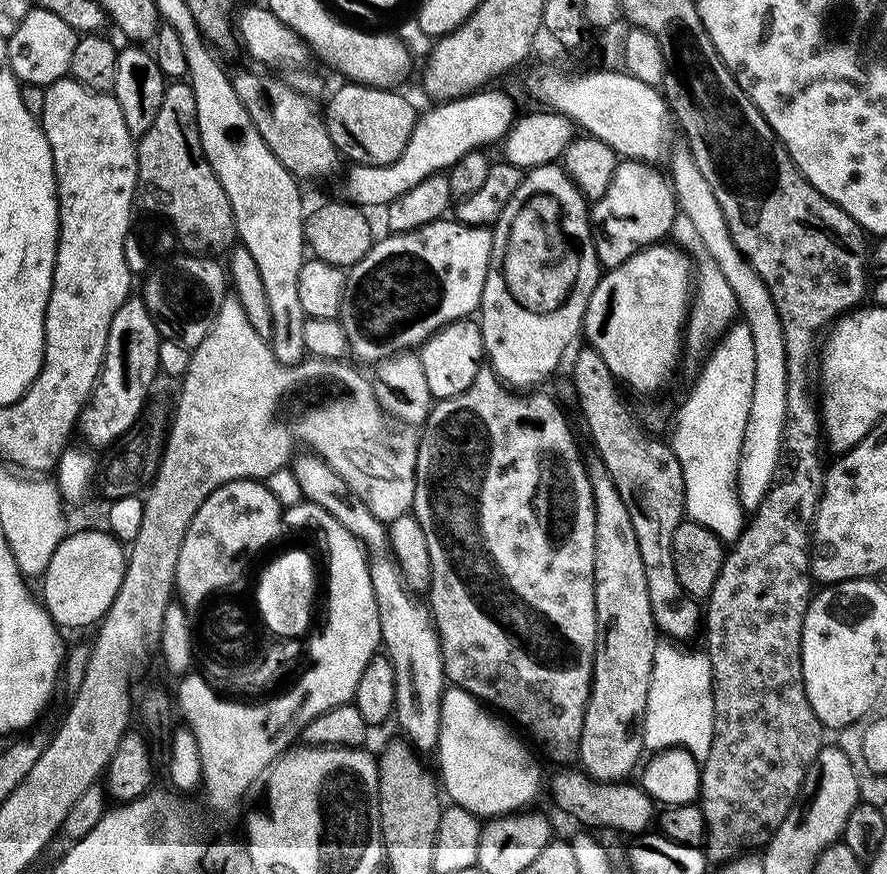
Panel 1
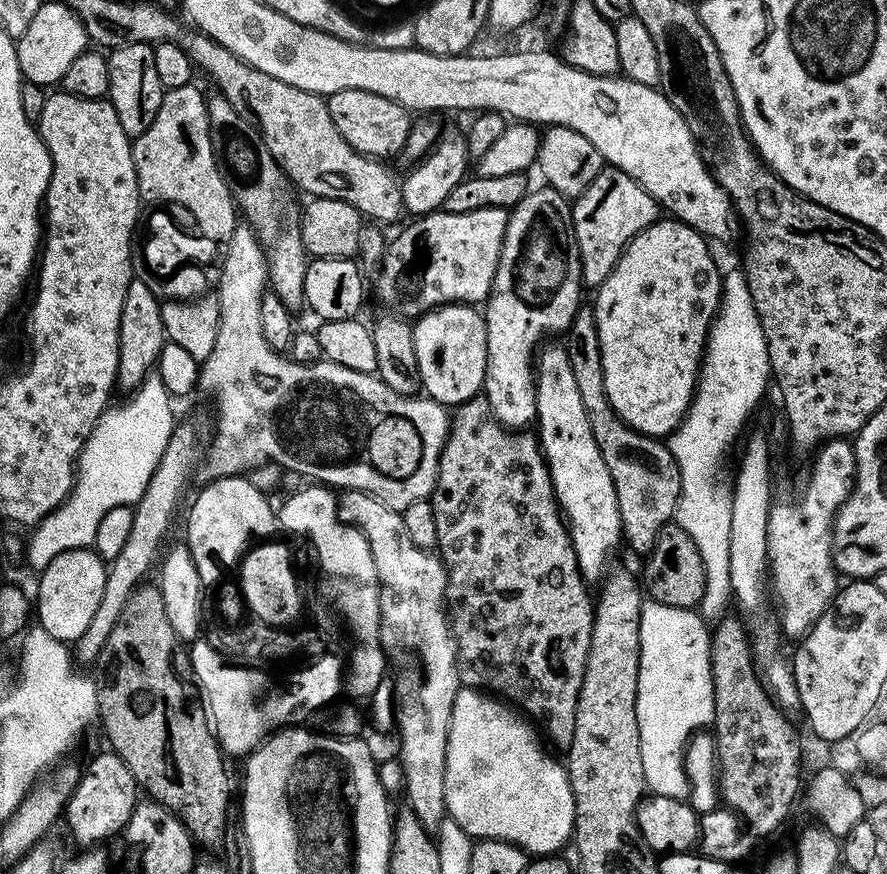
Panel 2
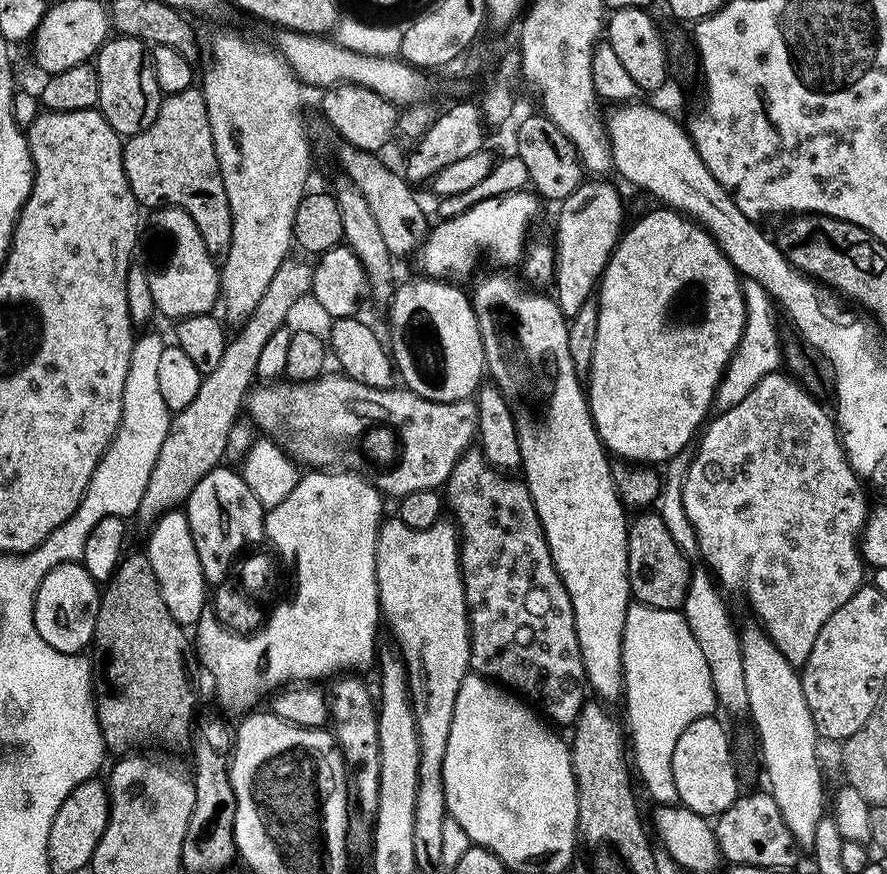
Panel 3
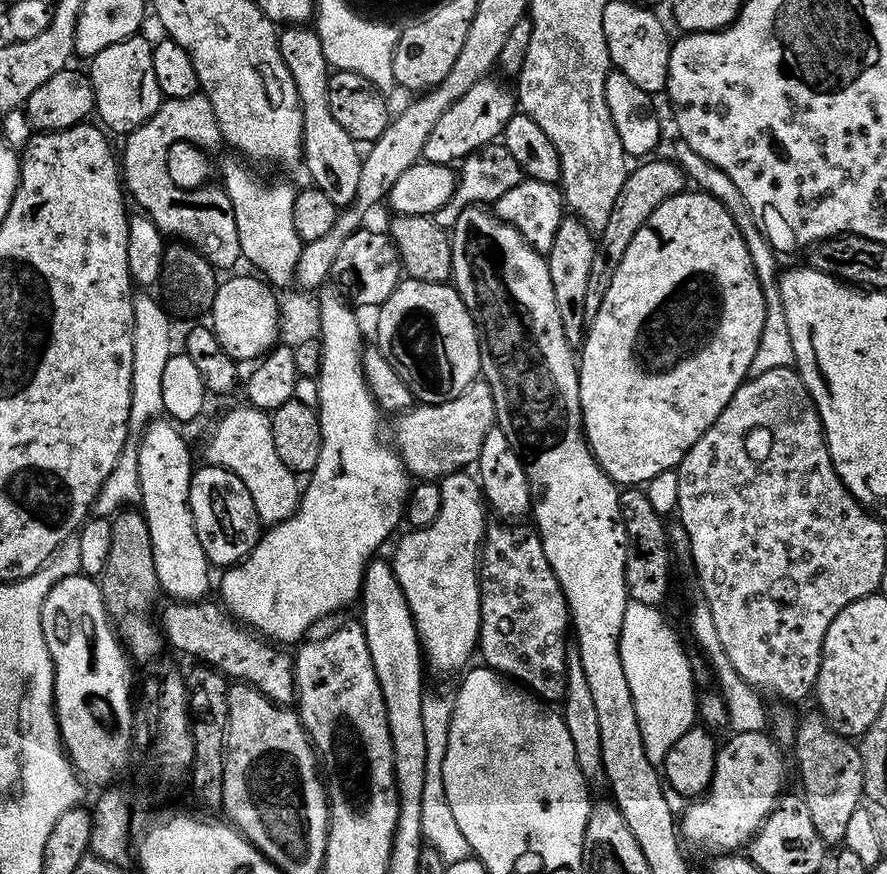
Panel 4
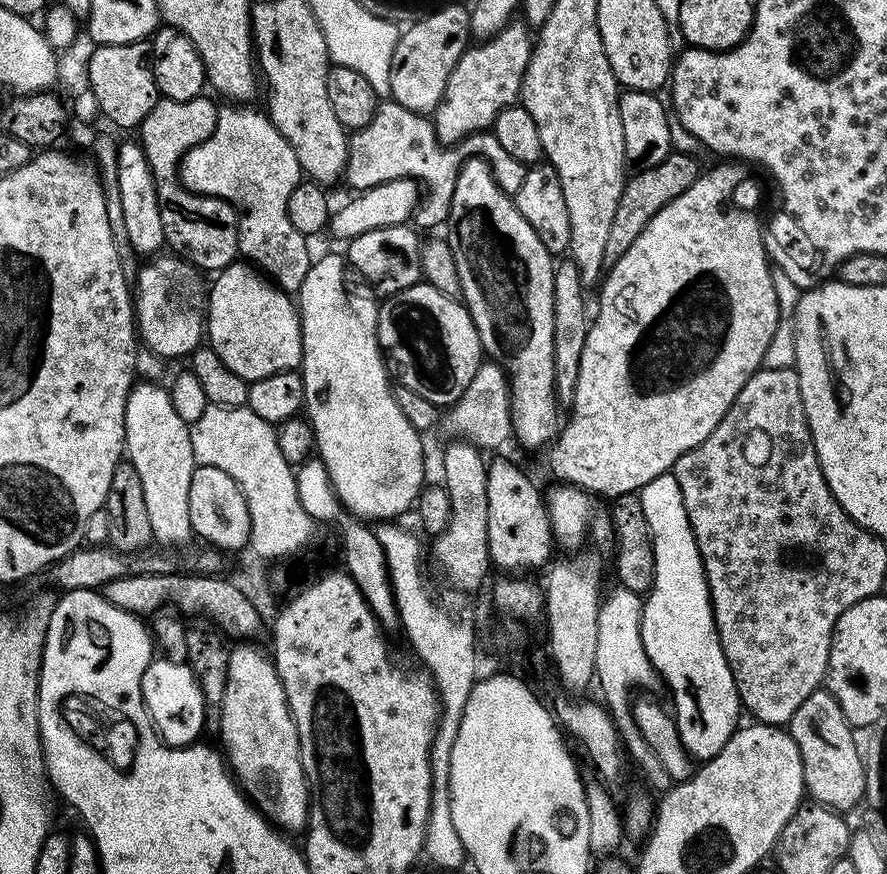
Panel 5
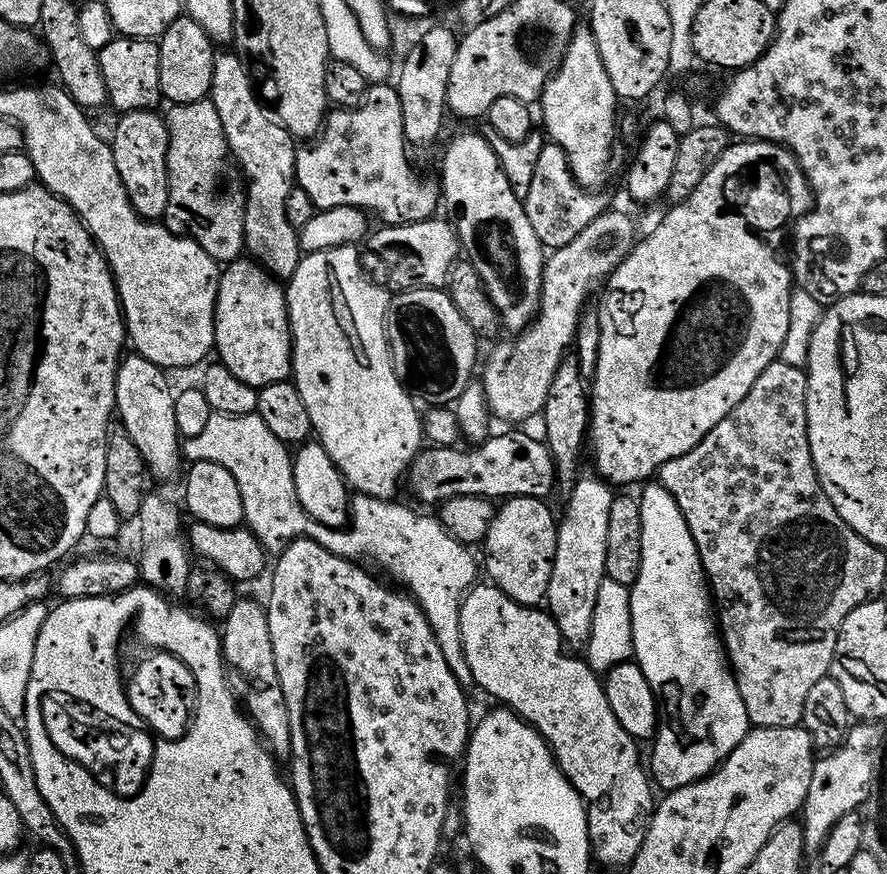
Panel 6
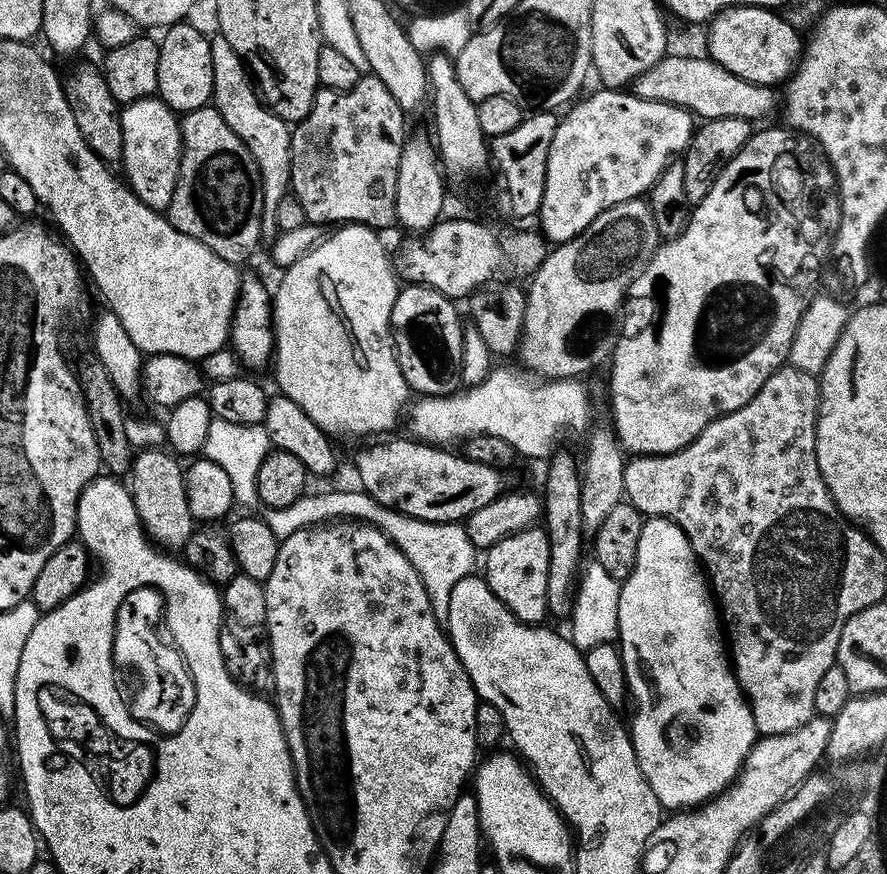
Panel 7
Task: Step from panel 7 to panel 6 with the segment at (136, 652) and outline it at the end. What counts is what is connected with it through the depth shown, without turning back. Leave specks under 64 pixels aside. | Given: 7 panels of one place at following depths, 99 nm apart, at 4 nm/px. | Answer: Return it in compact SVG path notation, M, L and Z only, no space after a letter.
M152 650L149 653L137 662L132 677L127 677L128 701L134 714L138 714L157 737L179 738L187 732L192 717L196 715L196 696L184 696L184 688L176 688L176 668L181 668L184 661L169 652Z

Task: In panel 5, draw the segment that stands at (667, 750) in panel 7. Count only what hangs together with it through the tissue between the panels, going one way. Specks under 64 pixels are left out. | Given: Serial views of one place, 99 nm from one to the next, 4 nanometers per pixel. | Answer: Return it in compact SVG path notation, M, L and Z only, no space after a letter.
M672 471L658 474L658 478L650 478L640 488L638 495L654 552L652 586L640 609L642 646L655 675L664 679L672 695L670 708L682 746L693 761L703 762L717 756L736 733L740 712L742 716L740 691L720 645L704 563L694 530L690 530L690 518L686 518L686 502L682 502L678 478Z

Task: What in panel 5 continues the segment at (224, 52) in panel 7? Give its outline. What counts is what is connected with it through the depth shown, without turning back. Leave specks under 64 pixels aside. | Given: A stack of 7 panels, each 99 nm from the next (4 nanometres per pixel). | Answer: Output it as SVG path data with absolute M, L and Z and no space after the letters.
M224 102L224 105L221 103L217 107L216 125L210 138L194 146L180 160L178 180L189 192L197 192L200 196L216 196L231 204L236 209L240 222L239 255L249 265L259 269L281 291L296 294L299 293L302 282L306 282L306 274L314 263L314 256L308 253L309 241L294 228L287 212L290 194L302 180L300 163L290 142L282 138L271 119L261 109L260 113L258 109L248 107L252 106L241 106L236 102Z

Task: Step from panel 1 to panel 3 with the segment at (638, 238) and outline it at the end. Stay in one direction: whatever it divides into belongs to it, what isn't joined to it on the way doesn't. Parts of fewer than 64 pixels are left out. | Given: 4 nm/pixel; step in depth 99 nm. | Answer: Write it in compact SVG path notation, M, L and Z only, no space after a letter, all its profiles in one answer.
M588 178L574 194L559 205L560 217L556 220L556 275L554 299L565 317L578 314L586 298L597 291L604 267L619 244L624 224L624 200L608 178Z

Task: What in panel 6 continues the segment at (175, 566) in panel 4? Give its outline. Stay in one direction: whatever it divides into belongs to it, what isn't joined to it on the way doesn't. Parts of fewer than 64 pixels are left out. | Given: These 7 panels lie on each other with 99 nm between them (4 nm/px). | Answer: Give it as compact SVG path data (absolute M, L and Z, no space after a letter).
M135 354L123 357L116 371L114 394L119 423L134 438L134 446L144 459L144 466L149 477L156 480L168 480L180 468L182 461L182 437L175 424L174 406L176 397L168 389L165 369L154 362Z

